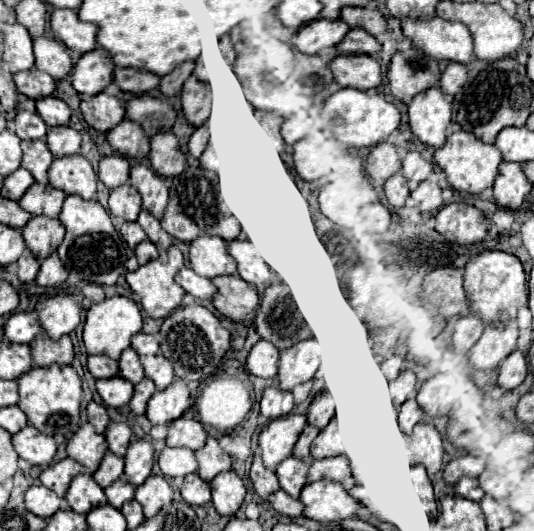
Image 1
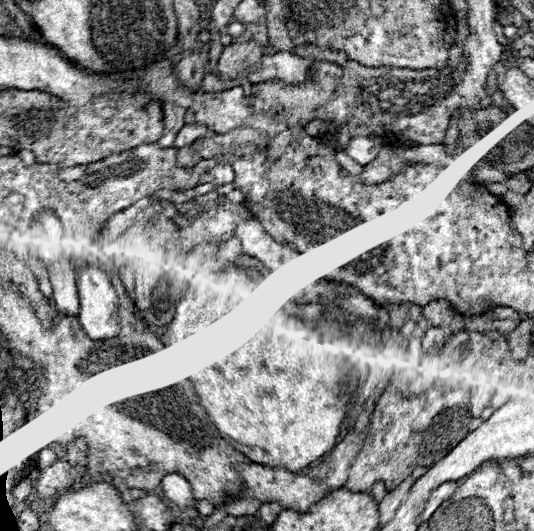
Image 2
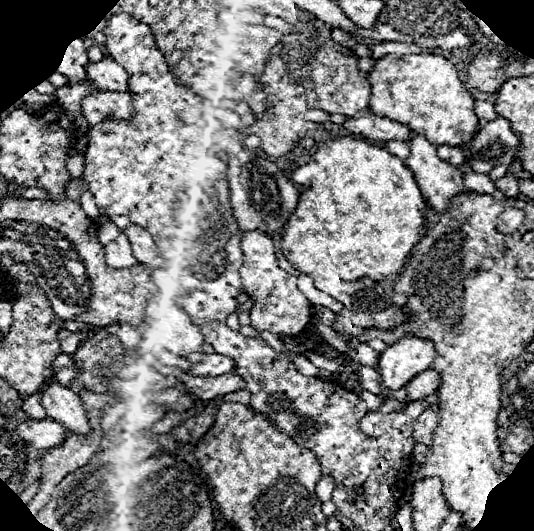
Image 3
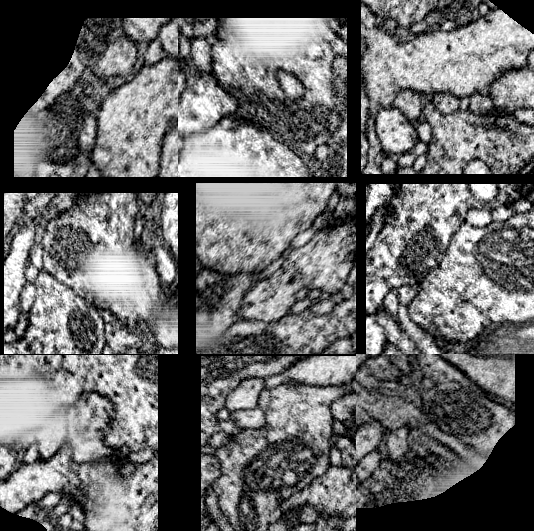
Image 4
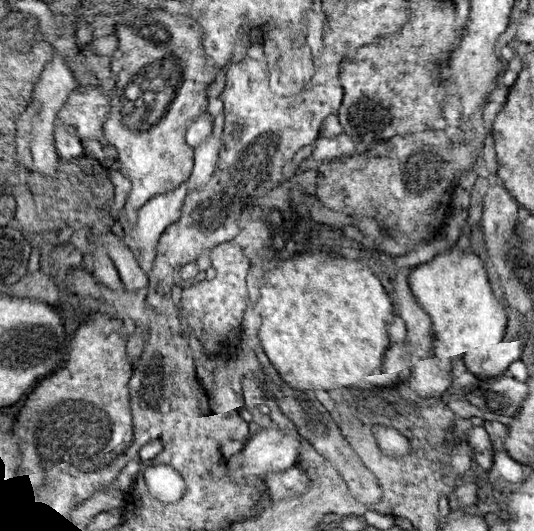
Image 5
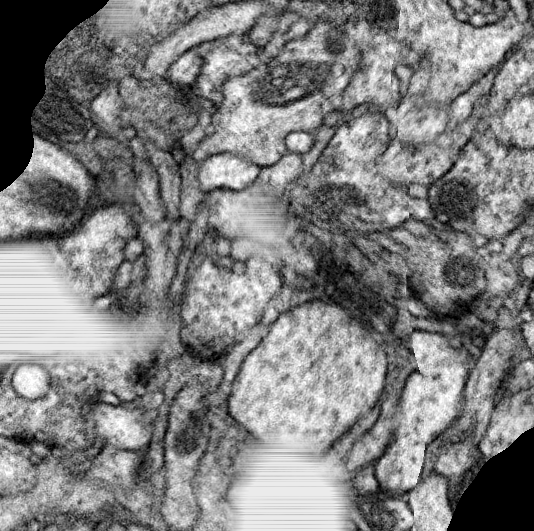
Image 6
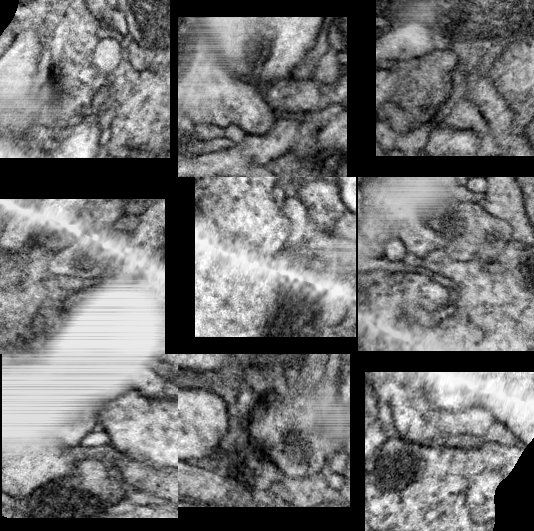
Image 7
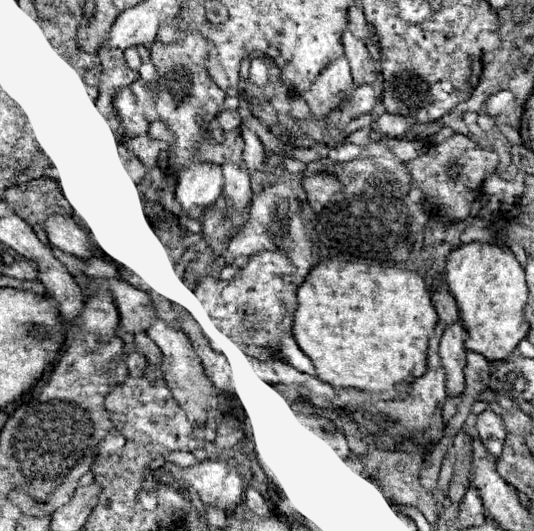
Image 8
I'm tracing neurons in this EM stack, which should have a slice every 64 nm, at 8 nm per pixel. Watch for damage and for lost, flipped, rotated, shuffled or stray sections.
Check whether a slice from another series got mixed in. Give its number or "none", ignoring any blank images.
1

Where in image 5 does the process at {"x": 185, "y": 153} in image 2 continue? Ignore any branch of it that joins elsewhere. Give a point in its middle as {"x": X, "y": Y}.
{"x": 131, "y": 273}

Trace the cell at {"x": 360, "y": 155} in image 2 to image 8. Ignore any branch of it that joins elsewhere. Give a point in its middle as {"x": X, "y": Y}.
{"x": 229, "y": 121}

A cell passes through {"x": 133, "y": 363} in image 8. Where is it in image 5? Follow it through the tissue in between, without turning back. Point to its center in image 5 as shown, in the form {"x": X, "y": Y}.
{"x": 135, "y": 347}

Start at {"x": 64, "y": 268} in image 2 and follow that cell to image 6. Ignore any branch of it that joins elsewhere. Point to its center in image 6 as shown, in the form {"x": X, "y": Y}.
{"x": 116, "y": 468}

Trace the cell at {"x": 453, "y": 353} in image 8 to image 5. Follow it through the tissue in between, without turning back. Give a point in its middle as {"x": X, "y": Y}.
{"x": 420, "y": 328}

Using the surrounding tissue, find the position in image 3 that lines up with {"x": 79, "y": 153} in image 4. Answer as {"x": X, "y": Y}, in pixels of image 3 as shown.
{"x": 397, "y": 41}

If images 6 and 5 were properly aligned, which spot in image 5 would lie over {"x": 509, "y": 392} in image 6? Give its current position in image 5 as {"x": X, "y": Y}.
{"x": 532, "y": 264}

